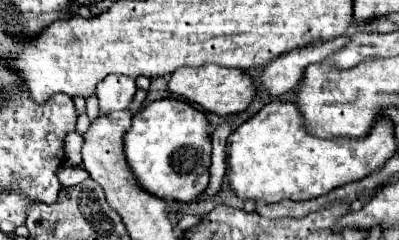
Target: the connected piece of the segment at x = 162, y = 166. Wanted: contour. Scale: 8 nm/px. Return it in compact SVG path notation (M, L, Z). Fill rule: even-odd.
M160 99L142 107L132 117L132 127L124 137L126 159L138 183L152 195L190 203L208 187L208 167L212 155L210 123L206 113L180 99Z

